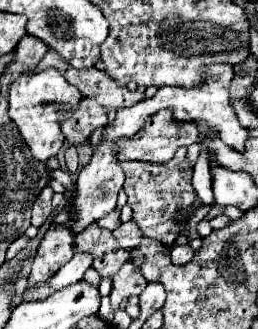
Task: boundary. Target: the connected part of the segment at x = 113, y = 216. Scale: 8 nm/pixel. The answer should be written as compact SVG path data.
M113 210L108 215L100 218L97 224L101 228L105 228L113 231L115 228L121 225L120 223L120 213L117 210Z

